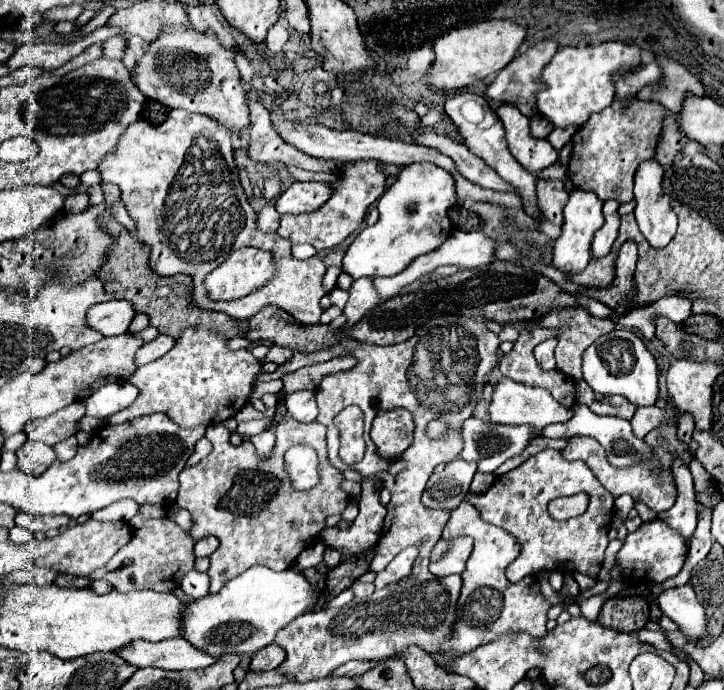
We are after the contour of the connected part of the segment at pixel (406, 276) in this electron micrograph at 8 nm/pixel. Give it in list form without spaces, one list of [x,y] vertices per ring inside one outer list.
[[[456,230],[456,232],[452,232],[452,236],[448,236],[448,240],[444,244],[440,244],[440,248],[436,248],[436,252],[428,252],[428,254],[418,256],[416,260],[412,260],[412,264],[408,264],[408,268],[404,268],[404,272],[400,272],[400,276],[388,276],[388,278],[374,280],[374,288],[378,290],[380,298],[392,298],[398,292],[402,292],[406,286],[410,286],[412,282],[416,282],[422,276],[434,272],[438,266],[454,264],[460,270],[486,266],[486,264],[490,264],[494,260],[494,248],[496,248],[496,242],[490,240],[488,236],[484,236],[482,232],[462,232],[462,230]]]

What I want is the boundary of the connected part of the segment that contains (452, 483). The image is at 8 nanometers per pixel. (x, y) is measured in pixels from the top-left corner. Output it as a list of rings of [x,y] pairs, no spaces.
[[[452,460],[442,472],[434,472],[426,484],[422,502],[428,508],[454,510],[468,494],[470,482],[476,474],[476,462]]]

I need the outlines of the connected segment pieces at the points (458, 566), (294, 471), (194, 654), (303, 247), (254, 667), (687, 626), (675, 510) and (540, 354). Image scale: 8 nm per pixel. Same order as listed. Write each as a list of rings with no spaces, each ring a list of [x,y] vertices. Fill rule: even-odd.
[[[463,536],[450,540],[448,550],[442,554],[442,558],[434,560],[430,564],[430,570],[436,576],[448,576],[448,574],[462,574],[466,568],[466,560],[473,550],[473,539]]]
[[[294,444],[284,454],[284,468],[296,490],[310,490],[320,482],[318,454],[314,448],[304,444]]]
[[[168,638],[160,642],[134,640],[128,648],[120,648],[116,654],[136,668],[154,666],[162,670],[196,670],[216,662],[214,656],[194,648],[184,638]]]
[[[295,244],[291,247],[292,256],[295,259],[305,260],[316,254],[316,249],[310,244]]]
[[[270,644],[268,648],[262,648],[260,652],[254,654],[252,662],[250,662],[250,670],[252,672],[264,672],[264,670],[274,670],[278,668],[286,658],[286,652],[276,646],[276,644]]]
[[[690,584],[662,590],[658,604],[662,612],[682,628],[688,640],[700,640],[706,634],[706,614]]]
[[[680,462],[674,464],[674,478],[678,484],[678,500],[668,512],[660,512],[658,518],[668,522],[674,530],[678,530],[688,540],[696,528],[696,522],[698,522],[696,492],[692,486],[690,470],[684,464],[680,464]]]
[[[548,338],[548,340],[544,340],[542,344],[538,344],[538,346],[534,348],[536,362],[540,364],[542,370],[556,370],[554,348],[556,348],[556,338]]]

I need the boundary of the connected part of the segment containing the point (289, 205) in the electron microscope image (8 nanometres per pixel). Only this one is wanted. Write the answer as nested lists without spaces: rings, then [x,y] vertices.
[[[294,182],[276,202],[280,214],[304,214],[314,212],[332,196],[330,184],[320,182]]]

